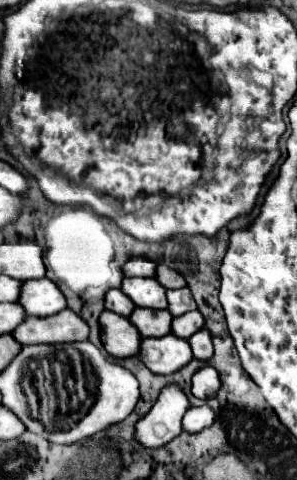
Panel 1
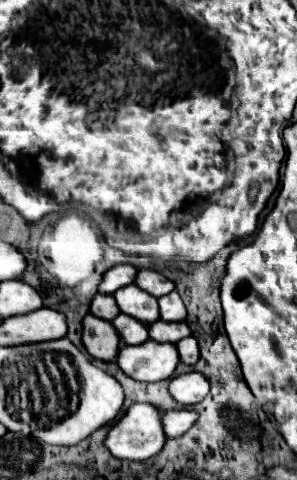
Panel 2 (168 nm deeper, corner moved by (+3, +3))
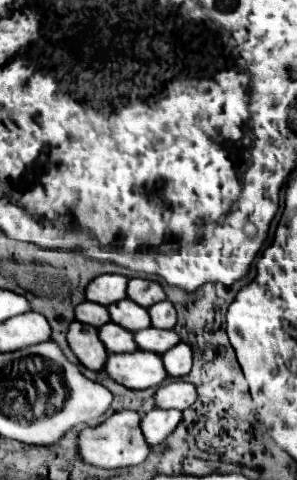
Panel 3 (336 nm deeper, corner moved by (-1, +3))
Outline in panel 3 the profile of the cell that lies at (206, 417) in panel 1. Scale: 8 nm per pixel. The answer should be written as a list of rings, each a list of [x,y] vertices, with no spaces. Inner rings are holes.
[[[150,410],[144,414],[144,436],[148,436],[148,444],[156,446],[162,444],[180,424],[182,412],[180,410]]]

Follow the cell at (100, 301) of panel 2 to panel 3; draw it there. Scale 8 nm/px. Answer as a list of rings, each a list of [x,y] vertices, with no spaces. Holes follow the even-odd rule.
[[[86,300],[86,302],[76,306],[76,320],[100,328],[100,326],[104,326],[110,320],[110,314],[108,314],[106,306],[100,306],[96,302],[88,302]]]

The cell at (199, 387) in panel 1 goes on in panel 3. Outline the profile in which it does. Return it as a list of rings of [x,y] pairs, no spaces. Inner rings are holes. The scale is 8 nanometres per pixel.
[[[176,380],[172,384],[164,384],[156,390],[156,408],[176,408],[186,410],[196,402],[196,386],[184,380]]]

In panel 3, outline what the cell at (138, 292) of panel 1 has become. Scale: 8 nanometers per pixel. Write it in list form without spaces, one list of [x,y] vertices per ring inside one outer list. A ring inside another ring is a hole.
[[[124,298],[124,300],[118,300],[118,302],[110,304],[108,312],[112,314],[112,322],[124,326],[126,330],[138,332],[138,330],[150,326],[148,310],[140,304],[136,304],[136,302],[132,302],[130,298]]]

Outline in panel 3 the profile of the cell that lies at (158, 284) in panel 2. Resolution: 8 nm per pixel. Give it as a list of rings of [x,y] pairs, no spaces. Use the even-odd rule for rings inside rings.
[[[130,278],[126,292],[128,292],[128,298],[132,298],[134,302],[138,302],[140,306],[146,306],[146,308],[150,308],[152,304],[156,304],[160,300],[166,300],[162,284],[156,280]]]

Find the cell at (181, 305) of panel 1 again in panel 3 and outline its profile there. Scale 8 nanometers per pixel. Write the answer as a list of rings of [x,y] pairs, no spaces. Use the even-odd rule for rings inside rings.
[[[170,300],[150,306],[148,312],[152,318],[152,326],[156,326],[156,328],[174,328],[176,326],[176,310]]]

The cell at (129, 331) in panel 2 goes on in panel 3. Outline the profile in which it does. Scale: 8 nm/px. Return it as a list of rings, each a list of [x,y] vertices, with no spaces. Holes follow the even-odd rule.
[[[108,322],[104,326],[100,326],[100,338],[106,346],[108,352],[132,352],[138,350],[136,340],[134,340],[134,332],[122,328],[116,322]]]

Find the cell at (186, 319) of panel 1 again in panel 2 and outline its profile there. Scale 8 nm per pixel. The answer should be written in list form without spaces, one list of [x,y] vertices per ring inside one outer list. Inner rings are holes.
[[[158,320],[152,326],[148,326],[148,336],[150,336],[150,340],[156,340],[156,342],[172,342],[172,344],[176,344],[178,340],[190,336],[190,328],[186,326],[186,322]]]

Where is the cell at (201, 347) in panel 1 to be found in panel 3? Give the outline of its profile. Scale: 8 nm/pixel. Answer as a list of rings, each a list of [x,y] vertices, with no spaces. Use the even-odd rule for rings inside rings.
[[[186,342],[176,344],[162,358],[164,358],[164,366],[168,370],[168,376],[180,378],[192,370],[192,348]]]

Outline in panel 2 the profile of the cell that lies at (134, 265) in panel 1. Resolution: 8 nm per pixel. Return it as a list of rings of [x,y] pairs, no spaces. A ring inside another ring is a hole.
[[[118,264],[118,266],[110,268],[104,274],[104,278],[102,278],[100,286],[98,286],[98,292],[100,294],[114,294],[116,290],[132,284],[134,278],[136,278],[136,272],[138,270],[134,266],[130,266],[130,264]]]

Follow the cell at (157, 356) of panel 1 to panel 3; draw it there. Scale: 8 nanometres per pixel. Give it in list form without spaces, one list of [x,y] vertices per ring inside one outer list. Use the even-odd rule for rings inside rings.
[[[150,350],[110,354],[104,370],[110,378],[134,390],[160,386],[168,378],[162,356]]]

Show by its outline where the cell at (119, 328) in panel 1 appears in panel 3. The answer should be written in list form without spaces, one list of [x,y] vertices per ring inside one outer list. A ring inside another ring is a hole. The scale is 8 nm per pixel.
[[[72,322],[68,330],[68,344],[78,356],[78,360],[90,368],[90,370],[102,370],[108,358],[108,350],[104,342],[98,336],[98,328],[84,324],[84,322]]]

